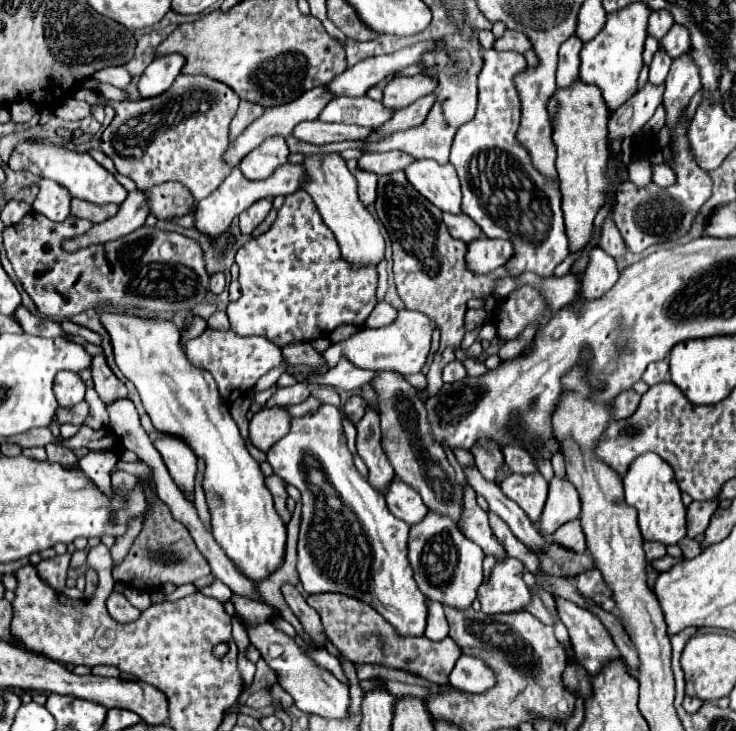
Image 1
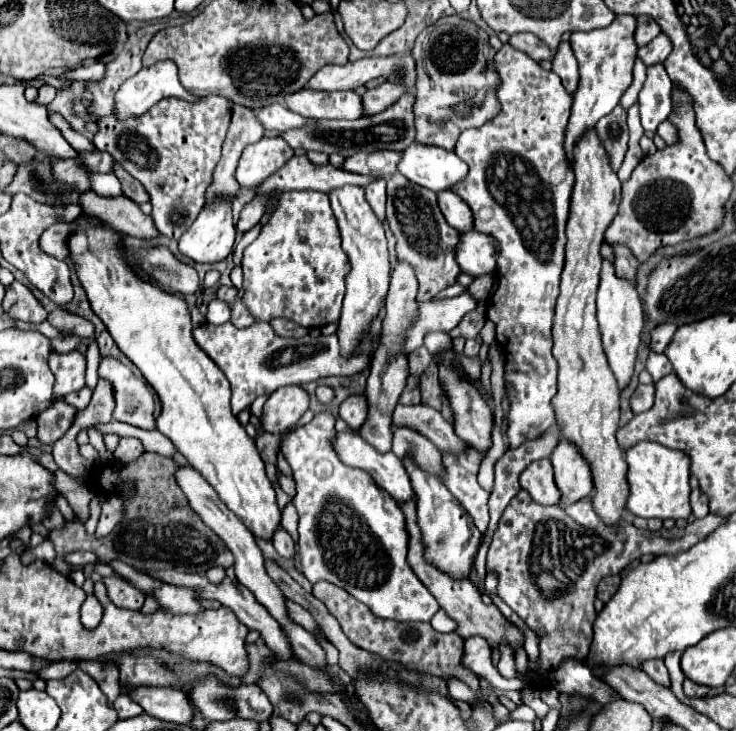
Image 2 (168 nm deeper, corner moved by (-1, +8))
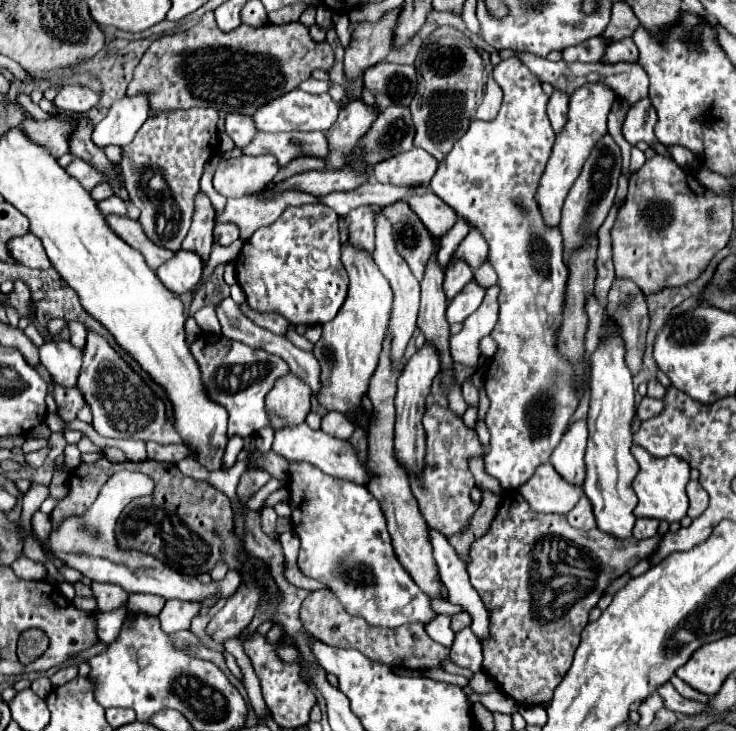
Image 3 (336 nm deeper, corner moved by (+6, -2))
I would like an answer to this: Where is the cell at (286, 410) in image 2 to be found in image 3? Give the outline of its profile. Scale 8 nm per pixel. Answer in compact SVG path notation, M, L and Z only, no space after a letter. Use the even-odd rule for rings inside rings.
M295 374L283 376L265 398L265 410L269 414L271 428L279 430L305 422L305 416L309 414L309 404L311 392L307 384L301 384Z

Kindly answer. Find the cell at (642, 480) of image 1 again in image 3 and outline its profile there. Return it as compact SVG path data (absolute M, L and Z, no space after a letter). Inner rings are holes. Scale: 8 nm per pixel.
M633 446L631 452L635 460L639 462L639 472L631 484L639 498L633 514L637 518L657 518L657 520L667 520L667 522L681 522L687 516L685 486L689 482L689 464L677 456L655 458L641 446Z

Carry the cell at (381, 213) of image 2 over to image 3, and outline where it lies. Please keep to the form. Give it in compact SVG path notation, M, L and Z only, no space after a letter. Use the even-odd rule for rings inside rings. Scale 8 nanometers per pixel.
M359 206L353 212L349 212L349 242L357 248L365 248L367 252L373 252L375 244L375 218L377 218L377 206Z

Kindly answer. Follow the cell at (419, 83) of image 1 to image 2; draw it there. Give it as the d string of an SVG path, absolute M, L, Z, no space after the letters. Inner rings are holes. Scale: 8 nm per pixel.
M384 82L380 84L378 88L372 88L372 90L366 90L362 94L362 100L364 100L364 116L372 116L372 114L378 114L382 110L386 110L390 104L396 102L396 98L400 98L406 90L398 84L390 84L390 82Z

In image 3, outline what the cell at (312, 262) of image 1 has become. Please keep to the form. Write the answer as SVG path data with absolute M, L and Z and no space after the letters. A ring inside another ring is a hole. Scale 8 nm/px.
M325 204L289 206L285 212L265 228L259 228L243 246L235 260L237 282L247 296L247 304L255 312L277 312L289 320L291 326L317 326L335 318L347 296L347 272L341 264L339 252L339 216Z

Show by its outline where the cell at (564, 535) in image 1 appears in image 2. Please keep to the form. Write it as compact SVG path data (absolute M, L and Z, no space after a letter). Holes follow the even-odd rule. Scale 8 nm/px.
M590 496L582 498L580 502L570 504L566 510L568 510L568 516L572 516L584 528L596 528L600 524L600 516L596 514L596 510L592 506L592 498Z

